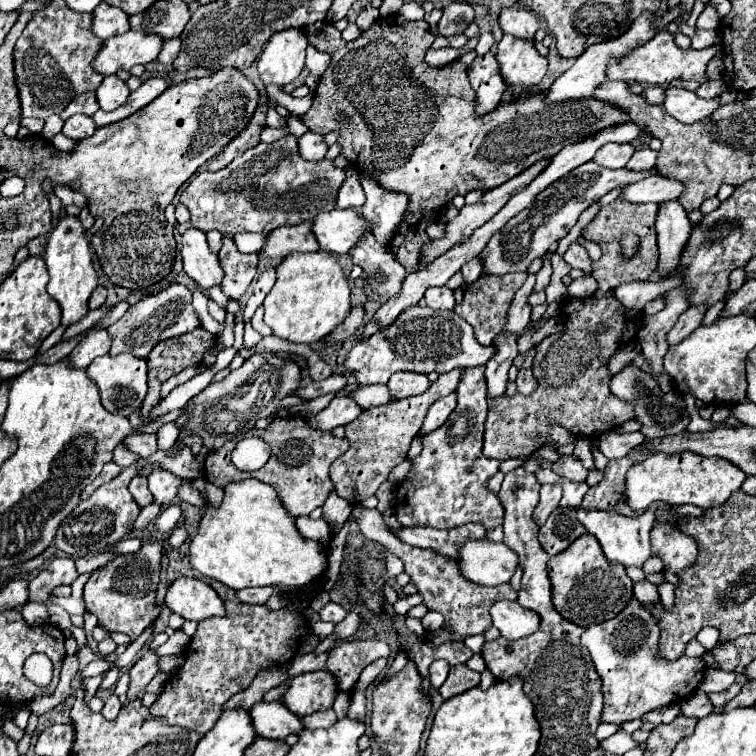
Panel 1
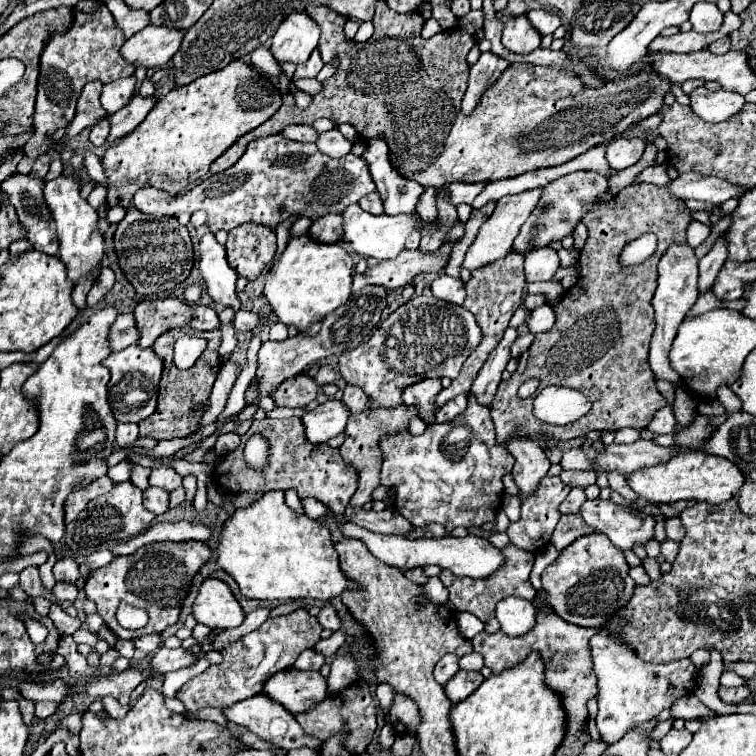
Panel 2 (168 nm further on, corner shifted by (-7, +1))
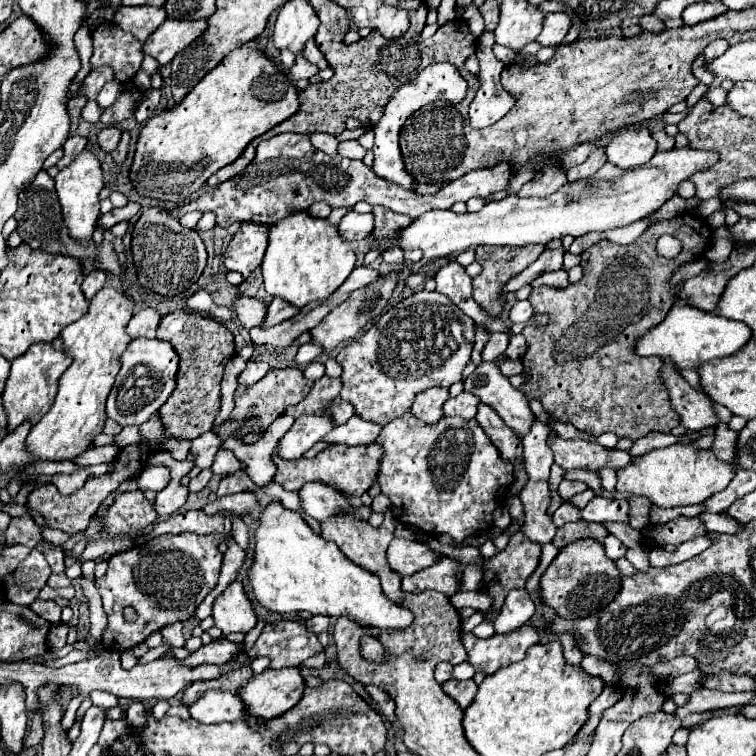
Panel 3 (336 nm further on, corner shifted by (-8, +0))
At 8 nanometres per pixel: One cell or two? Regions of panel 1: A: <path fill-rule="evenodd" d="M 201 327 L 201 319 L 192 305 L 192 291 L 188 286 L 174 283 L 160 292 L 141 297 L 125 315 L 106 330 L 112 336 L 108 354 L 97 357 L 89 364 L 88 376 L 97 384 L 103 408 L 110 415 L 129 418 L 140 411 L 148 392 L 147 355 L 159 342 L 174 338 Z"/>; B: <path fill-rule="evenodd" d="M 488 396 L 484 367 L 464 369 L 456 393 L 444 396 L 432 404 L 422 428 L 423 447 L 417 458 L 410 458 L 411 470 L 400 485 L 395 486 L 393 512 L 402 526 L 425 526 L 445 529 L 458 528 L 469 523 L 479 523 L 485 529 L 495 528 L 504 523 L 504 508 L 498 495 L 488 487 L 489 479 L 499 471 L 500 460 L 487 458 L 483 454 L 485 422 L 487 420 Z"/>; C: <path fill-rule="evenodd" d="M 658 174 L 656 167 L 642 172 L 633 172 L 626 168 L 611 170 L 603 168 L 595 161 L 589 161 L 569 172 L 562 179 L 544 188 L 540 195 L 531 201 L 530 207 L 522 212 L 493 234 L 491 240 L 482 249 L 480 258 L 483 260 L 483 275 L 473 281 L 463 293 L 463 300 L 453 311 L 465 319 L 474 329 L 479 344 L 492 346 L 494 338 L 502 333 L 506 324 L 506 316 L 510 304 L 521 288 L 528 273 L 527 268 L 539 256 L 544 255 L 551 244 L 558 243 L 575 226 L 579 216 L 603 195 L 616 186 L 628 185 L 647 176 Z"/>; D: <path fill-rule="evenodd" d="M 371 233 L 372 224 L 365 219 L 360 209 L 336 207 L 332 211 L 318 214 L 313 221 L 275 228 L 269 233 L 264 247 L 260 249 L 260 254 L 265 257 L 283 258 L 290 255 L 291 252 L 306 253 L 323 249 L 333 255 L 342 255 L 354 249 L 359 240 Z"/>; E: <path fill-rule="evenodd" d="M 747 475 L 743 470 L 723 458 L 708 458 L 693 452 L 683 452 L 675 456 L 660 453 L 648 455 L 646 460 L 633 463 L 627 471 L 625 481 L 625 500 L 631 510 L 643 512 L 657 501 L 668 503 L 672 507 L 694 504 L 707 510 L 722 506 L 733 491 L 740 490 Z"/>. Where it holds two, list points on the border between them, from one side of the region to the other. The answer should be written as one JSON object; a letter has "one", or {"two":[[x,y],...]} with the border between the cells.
{"A":{"two":[[108,354],[130,352],[145,359]]},"B":{"two":[[456,393],[455,406],[444,423],[432,431],[421,434]]},"C":{"two":[[526,271],[511,271],[502,275],[483,275]]},"D":{"two":[[312,221],[311,231],[320,248]]},"E":"one"}

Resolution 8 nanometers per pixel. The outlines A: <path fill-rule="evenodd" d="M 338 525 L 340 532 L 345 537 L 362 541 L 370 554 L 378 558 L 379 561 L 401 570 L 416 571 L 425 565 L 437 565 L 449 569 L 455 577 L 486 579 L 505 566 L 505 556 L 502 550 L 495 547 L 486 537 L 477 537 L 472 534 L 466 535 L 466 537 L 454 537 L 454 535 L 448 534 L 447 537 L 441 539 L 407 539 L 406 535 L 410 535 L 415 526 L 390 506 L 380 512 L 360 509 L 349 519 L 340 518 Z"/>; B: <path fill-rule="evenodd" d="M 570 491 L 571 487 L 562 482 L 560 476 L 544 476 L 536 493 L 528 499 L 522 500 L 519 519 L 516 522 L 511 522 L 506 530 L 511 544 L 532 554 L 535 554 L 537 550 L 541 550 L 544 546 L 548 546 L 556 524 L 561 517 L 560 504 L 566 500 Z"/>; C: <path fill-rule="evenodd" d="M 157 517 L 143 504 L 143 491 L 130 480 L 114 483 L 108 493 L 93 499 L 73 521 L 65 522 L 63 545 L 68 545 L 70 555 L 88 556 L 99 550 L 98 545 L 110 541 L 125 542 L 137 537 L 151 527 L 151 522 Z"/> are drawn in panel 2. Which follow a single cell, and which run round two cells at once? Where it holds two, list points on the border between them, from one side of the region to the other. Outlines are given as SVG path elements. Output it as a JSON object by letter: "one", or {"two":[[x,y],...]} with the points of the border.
{"A":{"two":[[348,520],[352,520],[359,526],[364,526],[374,532],[396,534],[405,537]]},"B":"one","C":"one"}

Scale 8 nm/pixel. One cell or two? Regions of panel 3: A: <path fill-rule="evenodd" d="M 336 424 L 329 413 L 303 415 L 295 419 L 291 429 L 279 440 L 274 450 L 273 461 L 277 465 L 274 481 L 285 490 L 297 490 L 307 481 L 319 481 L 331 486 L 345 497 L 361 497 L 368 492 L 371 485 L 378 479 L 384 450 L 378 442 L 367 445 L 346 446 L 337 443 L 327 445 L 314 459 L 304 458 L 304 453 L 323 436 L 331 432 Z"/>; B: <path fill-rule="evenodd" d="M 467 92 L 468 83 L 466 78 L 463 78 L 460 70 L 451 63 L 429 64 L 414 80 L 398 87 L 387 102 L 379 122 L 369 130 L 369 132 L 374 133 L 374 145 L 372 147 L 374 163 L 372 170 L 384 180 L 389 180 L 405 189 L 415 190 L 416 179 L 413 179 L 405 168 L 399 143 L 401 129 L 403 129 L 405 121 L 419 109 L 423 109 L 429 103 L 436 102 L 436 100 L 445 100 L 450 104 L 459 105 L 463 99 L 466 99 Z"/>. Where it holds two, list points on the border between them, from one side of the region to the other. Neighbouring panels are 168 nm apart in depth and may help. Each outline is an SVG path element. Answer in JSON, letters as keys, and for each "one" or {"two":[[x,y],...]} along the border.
{"A":{"two":[[274,455],[276,454],[283,459],[302,457]]},"B":"one"}

